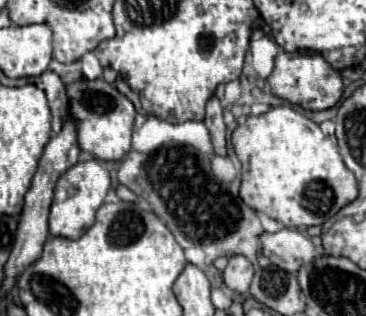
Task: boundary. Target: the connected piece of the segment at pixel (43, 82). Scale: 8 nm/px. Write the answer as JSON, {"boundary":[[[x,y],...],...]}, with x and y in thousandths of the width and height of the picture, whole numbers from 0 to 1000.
{"boundary":[[[123,225],[117,237],[96,244],[90,263],[123,288],[128,313],[134,313],[134,339],[145,358],[145,415],[156,421],[172,396],[172,383],[189,370],[183,345],[189,345],[189,313],[178,294],[178,269],[167,256],[161,237],[150,237],[145,225]]]}

